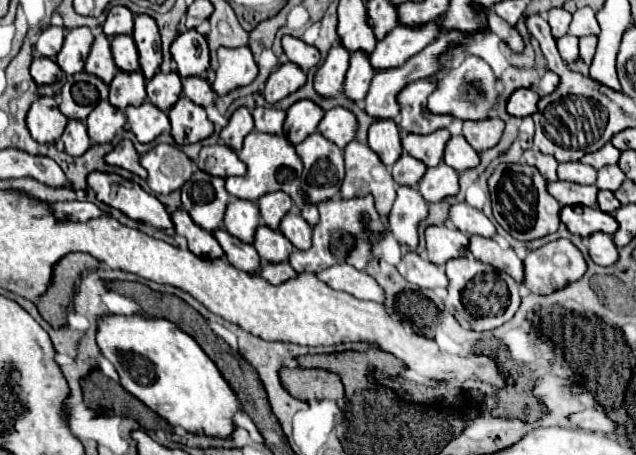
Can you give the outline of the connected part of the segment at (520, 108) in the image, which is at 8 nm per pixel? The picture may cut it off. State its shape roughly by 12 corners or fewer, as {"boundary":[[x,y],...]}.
{"boundary":[[517,89],[507,103],[515,117],[533,115],[541,97],[533,89]]}

